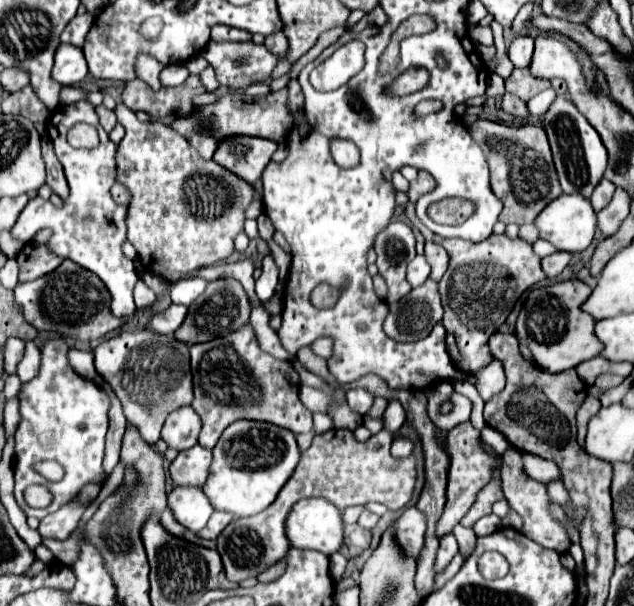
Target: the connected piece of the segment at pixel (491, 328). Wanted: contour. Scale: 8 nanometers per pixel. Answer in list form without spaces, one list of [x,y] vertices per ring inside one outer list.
[[[408,203],[406,217],[412,221],[418,231],[430,239],[440,243],[450,253],[450,267],[440,279],[440,295],[444,305],[442,325],[446,327],[446,349],[452,363],[474,375],[482,367],[490,363],[488,337],[500,329],[510,311],[514,309],[520,295],[532,287],[534,283],[546,279],[540,257],[534,253],[532,243],[524,239],[510,239],[508,235],[490,235],[486,241],[472,243],[464,239],[440,239],[440,235],[432,235],[414,213],[414,205]]]

